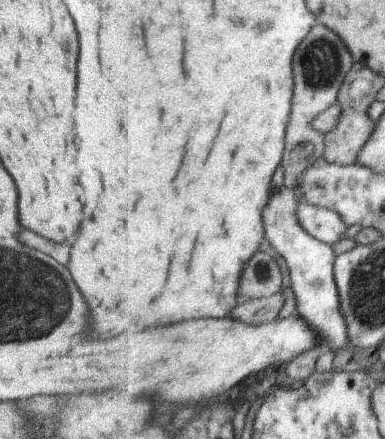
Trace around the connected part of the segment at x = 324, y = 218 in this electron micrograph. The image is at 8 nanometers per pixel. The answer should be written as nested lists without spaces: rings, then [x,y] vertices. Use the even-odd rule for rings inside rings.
[[[300,198],[298,219],[302,225],[319,240],[335,244],[345,238],[348,224],[334,210],[310,205]]]

